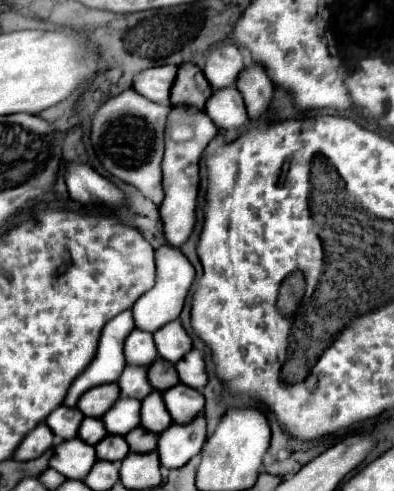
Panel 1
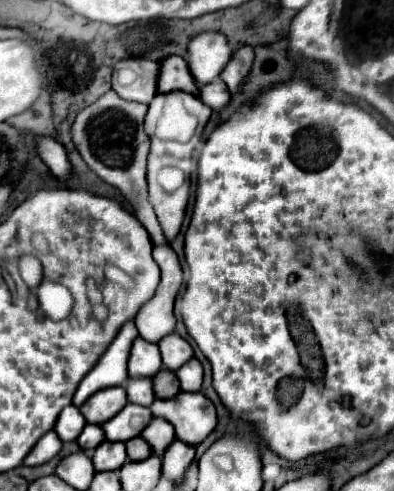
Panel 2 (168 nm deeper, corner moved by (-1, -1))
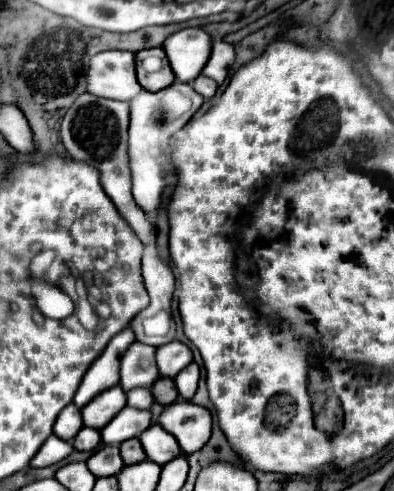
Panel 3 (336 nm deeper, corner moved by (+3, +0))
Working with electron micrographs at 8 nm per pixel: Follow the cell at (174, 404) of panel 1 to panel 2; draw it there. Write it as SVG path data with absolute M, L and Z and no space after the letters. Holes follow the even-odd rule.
M180 391L170 401L156 399L150 407L156 417L164 417L176 429L176 437L188 445L198 445L216 427L216 409L202 393Z

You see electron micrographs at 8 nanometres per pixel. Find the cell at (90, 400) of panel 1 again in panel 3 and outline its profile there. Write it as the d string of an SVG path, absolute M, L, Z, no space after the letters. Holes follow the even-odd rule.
M114 386L98 394L90 404L82 408L84 426L102 430L114 418L114 412L120 412L124 406L126 406L126 394L120 386Z

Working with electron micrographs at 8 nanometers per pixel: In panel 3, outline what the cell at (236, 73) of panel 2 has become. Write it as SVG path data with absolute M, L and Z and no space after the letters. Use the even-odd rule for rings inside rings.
M212 42L212 52L202 74L222 84L228 76L228 68L232 66L232 62L234 62L234 46L228 42Z

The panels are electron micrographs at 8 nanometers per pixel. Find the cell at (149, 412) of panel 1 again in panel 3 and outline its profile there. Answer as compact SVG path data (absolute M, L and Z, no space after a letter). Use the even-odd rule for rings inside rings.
M150 426L146 432L142 432L140 442L144 446L144 452L148 460L154 460L156 464L168 464L174 460L174 456L180 456L182 450L172 434L168 434L162 426Z

